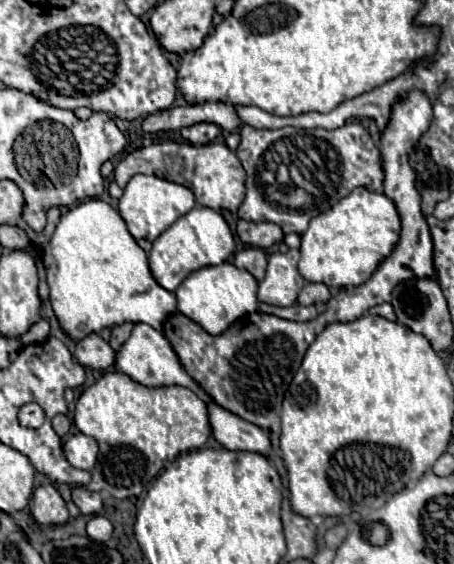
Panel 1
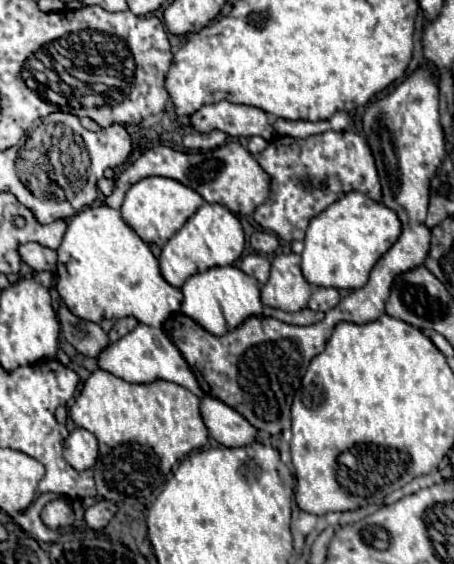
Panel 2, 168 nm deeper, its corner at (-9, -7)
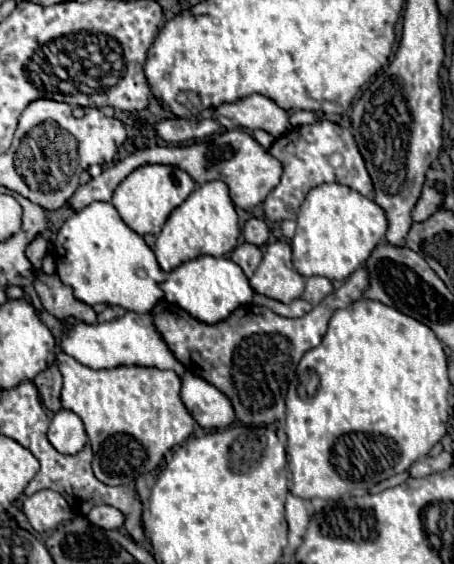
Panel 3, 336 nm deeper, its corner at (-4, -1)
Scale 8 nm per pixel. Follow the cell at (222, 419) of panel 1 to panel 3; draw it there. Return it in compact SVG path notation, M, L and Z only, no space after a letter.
M185 371L181 377L181 401L191 417L205 429L225 429L235 421L235 411L229 399L191 371Z

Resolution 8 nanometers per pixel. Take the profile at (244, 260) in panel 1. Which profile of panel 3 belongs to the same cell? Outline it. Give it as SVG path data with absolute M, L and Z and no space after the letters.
M243 243L243 245L237 245L231 253L231 259L243 269L243 273L247 277L253 275L253 271L259 267L261 259L263 259L263 253L257 245L251 245L251 243Z

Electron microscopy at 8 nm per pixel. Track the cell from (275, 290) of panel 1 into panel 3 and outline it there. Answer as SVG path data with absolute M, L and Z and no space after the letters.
M275 241L265 247L263 261L249 283L257 293L281 303L291 303L303 295L305 279L293 269L291 247L287 241Z

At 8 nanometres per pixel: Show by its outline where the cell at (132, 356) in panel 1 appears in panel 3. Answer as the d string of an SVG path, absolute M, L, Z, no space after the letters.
M127 311L123 317L93 325L67 317L63 321L63 327L65 331L61 335L61 351L75 357L75 361L91 369L113 369L117 365L143 365L143 367L171 369L179 377L185 373L185 367L175 359L175 355L161 339L159 331L153 327L149 313Z

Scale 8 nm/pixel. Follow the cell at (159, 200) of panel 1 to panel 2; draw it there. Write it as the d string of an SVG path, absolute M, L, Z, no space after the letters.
M146 177L128 189L126 199L122 203L122 217L142 241L156 243L162 247L198 211L198 207L202 207L202 203L204 201L196 191L174 179Z

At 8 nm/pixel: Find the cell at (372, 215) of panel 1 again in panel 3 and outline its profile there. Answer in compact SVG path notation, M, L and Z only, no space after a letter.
M323 183L313 187L297 213L297 231L291 239L293 267L303 277L321 275L343 281L359 269L369 251L383 241L387 233L387 217L375 201L341 183Z

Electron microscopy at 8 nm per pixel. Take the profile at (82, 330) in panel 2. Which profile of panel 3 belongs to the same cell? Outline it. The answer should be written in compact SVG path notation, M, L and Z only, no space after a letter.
M37 271L33 285L35 285L35 291L37 291L43 307L57 319L63 321L67 317L75 317L85 323L97 321L97 313L93 311L93 307L75 299L73 289L69 285L63 285L55 273L47 275L43 271Z

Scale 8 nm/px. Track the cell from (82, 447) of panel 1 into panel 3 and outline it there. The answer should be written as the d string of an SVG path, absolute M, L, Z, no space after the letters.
M61 409L53 415L47 437L51 445L65 455L75 455L87 443L85 425L77 415L73 415L73 411L67 409Z

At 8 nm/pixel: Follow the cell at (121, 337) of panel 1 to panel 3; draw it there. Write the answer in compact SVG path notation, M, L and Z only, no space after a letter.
M109 305L103 313L97 315L97 321L99 321L99 323L105 323L105 321L109 321L109 319L117 319L117 317L121 317L123 313L125 313L123 307L119 307L119 305Z

